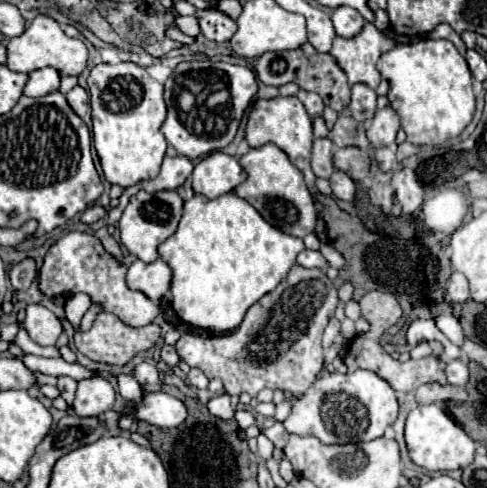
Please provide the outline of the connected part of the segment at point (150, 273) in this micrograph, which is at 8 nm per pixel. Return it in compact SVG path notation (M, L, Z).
M158 259L154 263L142 263L134 261L128 267L128 287L142 291L146 297L150 297L154 303L158 303L172 285L172 269L166 261Z

